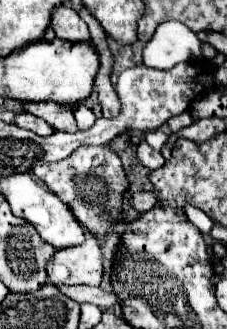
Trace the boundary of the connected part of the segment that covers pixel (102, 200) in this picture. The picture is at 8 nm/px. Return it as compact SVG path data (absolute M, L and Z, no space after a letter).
M108 146L78 148L66 160L38 162L30 170L72 210L72 214L84 228L96 232L98 236L106 236L106 230L118 222L122 196L128 190L130 182L122 168L120 156L108 150Z

